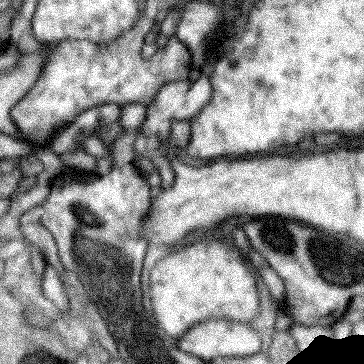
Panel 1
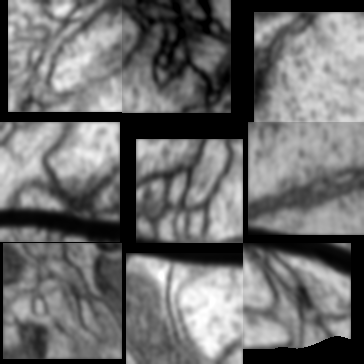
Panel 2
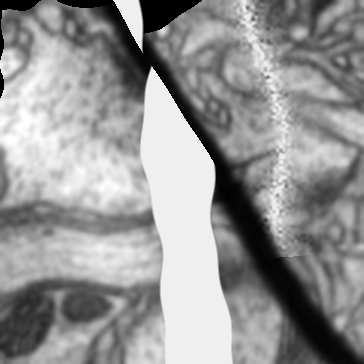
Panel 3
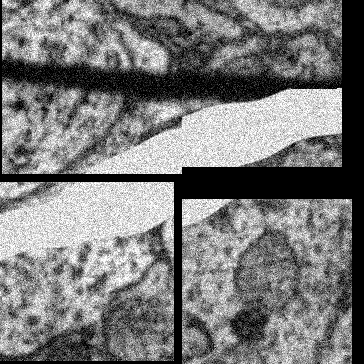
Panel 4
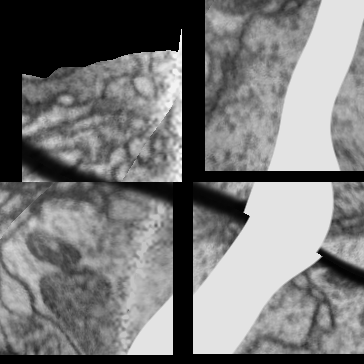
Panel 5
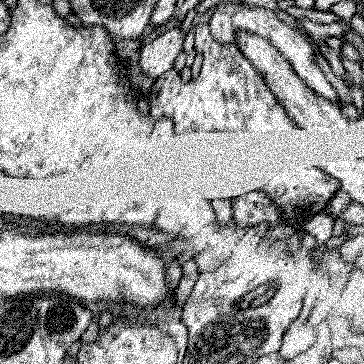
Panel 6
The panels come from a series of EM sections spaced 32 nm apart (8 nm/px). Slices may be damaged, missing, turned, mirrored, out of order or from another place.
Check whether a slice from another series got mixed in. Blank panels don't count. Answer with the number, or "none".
4

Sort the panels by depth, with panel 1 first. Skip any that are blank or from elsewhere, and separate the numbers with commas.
1, 2, 3, 6, 5

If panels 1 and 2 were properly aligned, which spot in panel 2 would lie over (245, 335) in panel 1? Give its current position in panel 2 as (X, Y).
(269, 327)

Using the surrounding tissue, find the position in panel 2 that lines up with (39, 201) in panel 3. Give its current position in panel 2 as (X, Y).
(351, 167)

